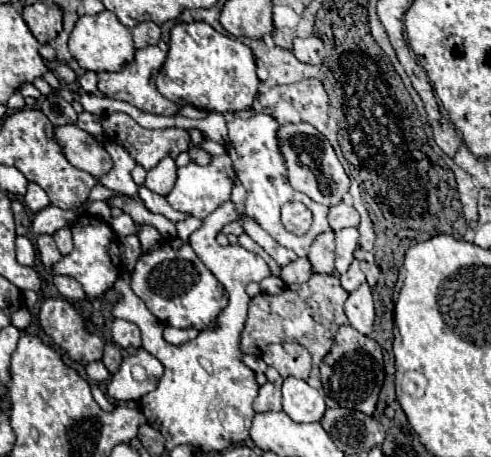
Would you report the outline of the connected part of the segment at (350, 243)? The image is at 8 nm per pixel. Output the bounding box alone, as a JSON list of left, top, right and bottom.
[336,228,358,274]

